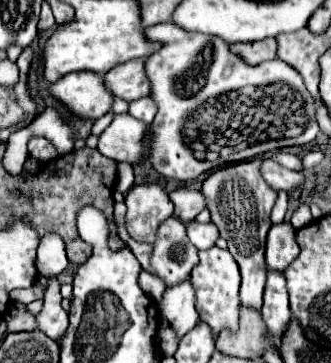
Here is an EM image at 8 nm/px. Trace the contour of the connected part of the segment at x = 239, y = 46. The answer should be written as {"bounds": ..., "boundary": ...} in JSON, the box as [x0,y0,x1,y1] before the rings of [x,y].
{"bounds":[230,39,276,65],"boundary":[[[262,39],[254,43],[234,43],[230,45],[230,51],[242,57],[250,65],[258,65],[262,61],[270,61],[276,57],[276,41],[274,39]]]}

